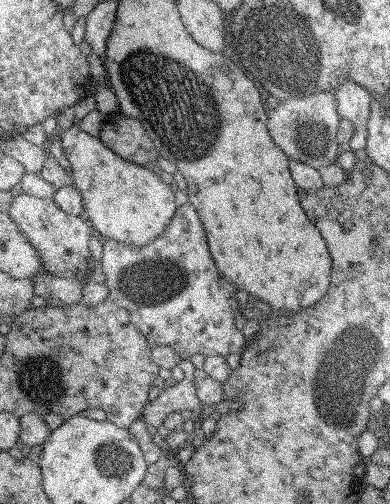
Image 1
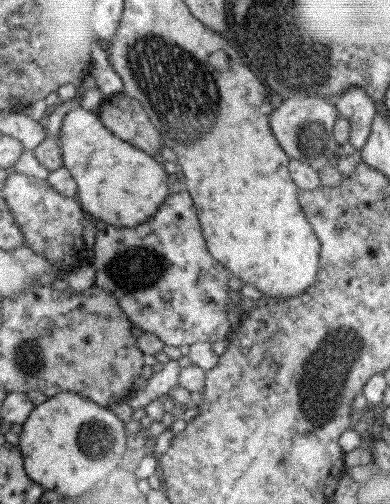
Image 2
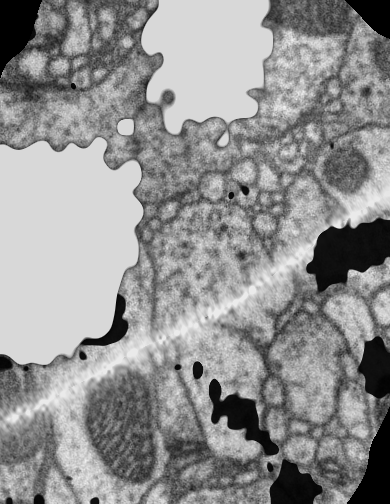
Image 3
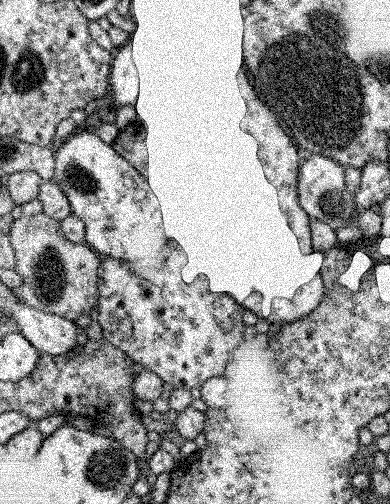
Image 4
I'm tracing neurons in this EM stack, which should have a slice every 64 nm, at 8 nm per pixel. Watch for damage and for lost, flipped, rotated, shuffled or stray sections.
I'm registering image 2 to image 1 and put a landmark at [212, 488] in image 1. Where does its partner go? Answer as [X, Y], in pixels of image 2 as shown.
[190, 475]

